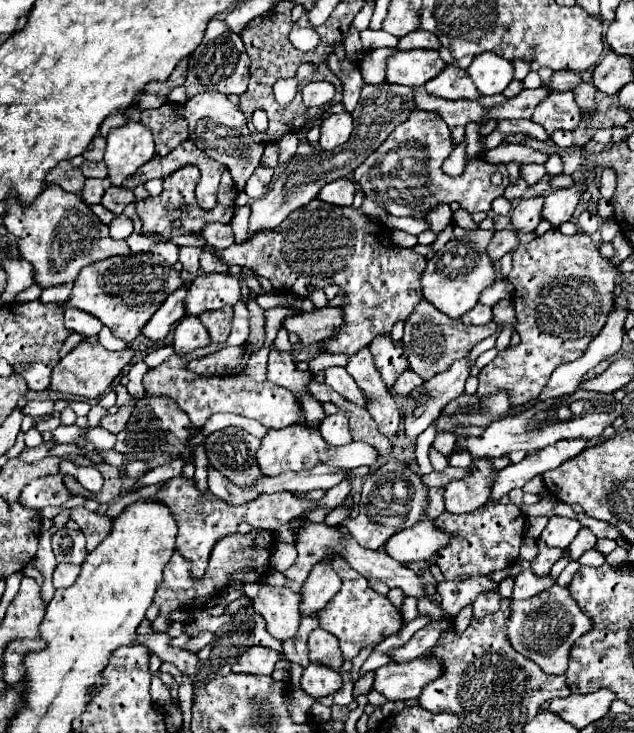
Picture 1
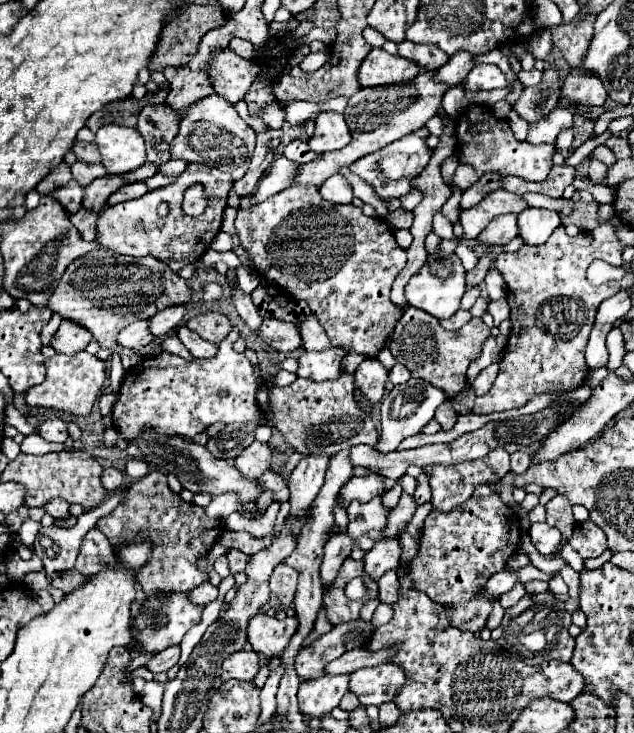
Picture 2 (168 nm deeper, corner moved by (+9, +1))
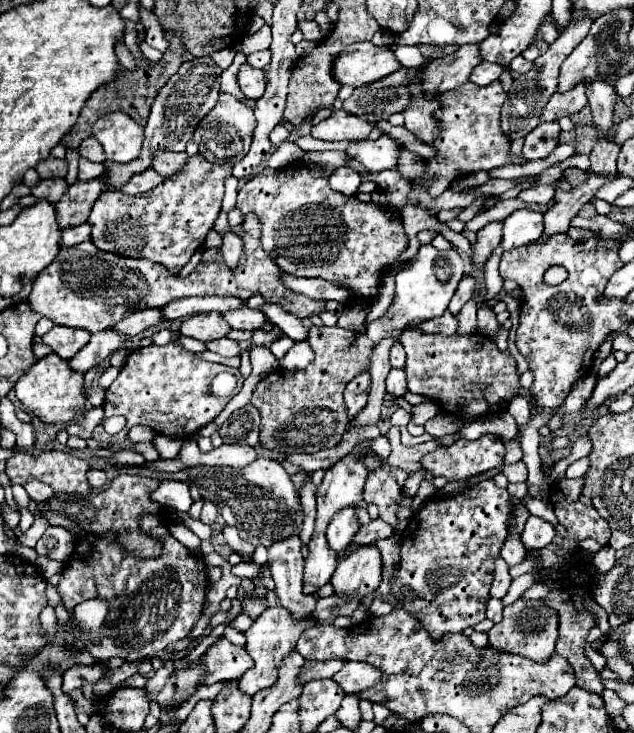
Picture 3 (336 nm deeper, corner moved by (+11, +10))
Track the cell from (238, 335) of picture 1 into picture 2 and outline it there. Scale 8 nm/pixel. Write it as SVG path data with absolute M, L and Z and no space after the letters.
M232 326L230 334L218 344L214 358L196 358L192 362L160 352L154 358L142 360L138 366L126 372L120 388L118 402L112 410L114 426L122 432L124 440L136 438L142 430L158 428L162 434L182 434L194 438L216 422L250 422L268 420L268 414L256 400L256 384L250 360L232 350L232 344L240 338L238 326Z

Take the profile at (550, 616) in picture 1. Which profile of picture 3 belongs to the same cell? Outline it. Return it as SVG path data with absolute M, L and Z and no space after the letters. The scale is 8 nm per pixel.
M518 599L514 605L504 607L504 619L500 625L494 625L488 631L488 641L494 649L502 653L522 655L538 663L546 663L554 655L554 645L558 641L558 617L554 609L548 609L542 599L538 601L522 601Z

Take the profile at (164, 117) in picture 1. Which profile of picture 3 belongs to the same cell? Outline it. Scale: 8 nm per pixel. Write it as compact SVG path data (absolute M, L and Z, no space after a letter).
M156 153L152 161L152 169L156 169L162 177L172 177L180 173L186 161L188 161L186 153Z

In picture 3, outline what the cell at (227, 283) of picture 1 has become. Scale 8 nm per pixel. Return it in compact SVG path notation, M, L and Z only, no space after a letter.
M144 309L140 313L132 313L126 319L120 319L112 329L120 335L126 335L128 339L136 337L138 333L142 333L144 329L162 323L162 311L160 309Z

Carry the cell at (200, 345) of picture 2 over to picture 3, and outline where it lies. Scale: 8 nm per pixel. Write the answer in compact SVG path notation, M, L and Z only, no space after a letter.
M224 337L220 341L210 341L210 343L206 343L206 347L210 351L214 351L214 353L224 355L224 357L242 357L240 345L236 341L232 341L232 339L228 339L228 337Z

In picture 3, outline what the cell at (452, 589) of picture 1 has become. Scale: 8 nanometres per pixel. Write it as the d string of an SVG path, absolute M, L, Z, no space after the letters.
M510 533L504 543L506 543L506 563L508 563L510 567L522 563L522 559L526 557L526 547L522 545L520 537L518 537L516 533Z

